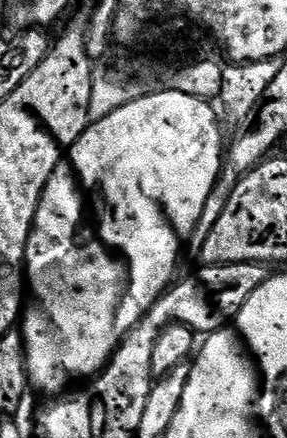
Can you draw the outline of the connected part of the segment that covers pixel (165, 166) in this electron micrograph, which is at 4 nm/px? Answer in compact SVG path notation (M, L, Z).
M168 88L157 90L154 94L146 92L141 98L123 104L109 116L86 126L79 140L75 140L75 144L69 147L62 157L51 180L47 180L33 217L33 227L25 249L27 290L31 297L24 307L23 321L19 326L21 333L25 335L25 367L34 391L42 390L45 394L53 394L49 396L57 396L68 391L69 382L75 381L76 378L89 380L100 374L111 360L119 343L129 335L129 329L153 307L155 300L159 300L159 296L169 289L175 278L173 273L177 270L181 250L183 254L183 247L190 232L195 228L195 224L199 224L199 216L203 216L203 204L207 204L207 196L211 196L223 169L223 151L227 142L226 139L225 142L221 139L223 122L218 111L213 111L213 106L212 101L205 101L199 96L187 96L184 92Z

